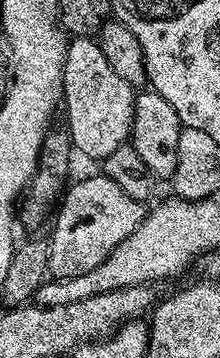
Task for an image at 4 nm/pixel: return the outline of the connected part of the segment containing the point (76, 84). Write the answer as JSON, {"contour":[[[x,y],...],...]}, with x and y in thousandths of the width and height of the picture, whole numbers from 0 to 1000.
{"contour":[[[332,103],[309,112],[314,134],[295,151],[295,179],[286,182],[286,321],[295,310],[295,332],[305,363],[314,372],[314,397],[332,405],[332,419],[355,436],[391,433],[405,444],[441,444],[441,450],[473,450],[486,439],[505,439],[505,427],[523,427],[523,416],[573,408],[591,397],[605,372],[605,318],[614,316],[614,293],[605,291],[614,274],[614,246],[577,226],[559,226],[559,215],[523,207],[523,193],[505,193],[505,179],[486,173],[486,159],[468,159],[468,137],[455,117],[423,103]]]}

